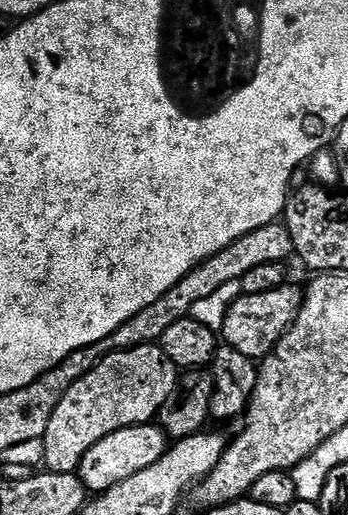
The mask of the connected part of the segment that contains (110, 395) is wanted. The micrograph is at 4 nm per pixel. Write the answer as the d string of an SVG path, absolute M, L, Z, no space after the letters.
M147 345L133 347L127 351L114 351L105 355L80 381L76 381L60 397L60 405L52 413L52 421L48 421L48 429L42 434L44 445L44 467L47 471L56 473L75 473L80 461L96 441L104 441L108 433L116 433L125 427L141 427L149 424L155 418L164 404L175 394L174 374L176 368L173 363L166 360L161 346Z

